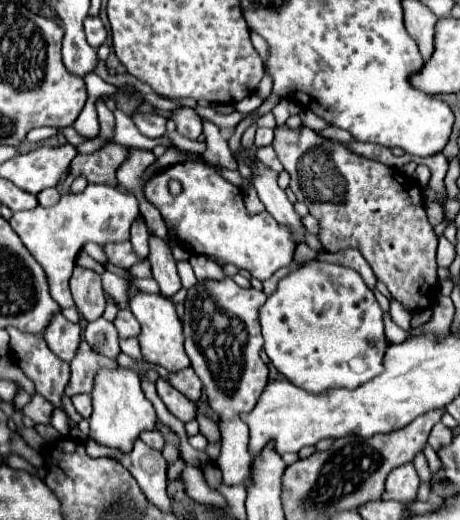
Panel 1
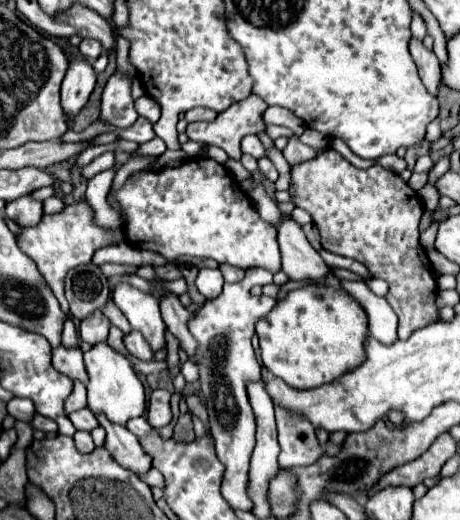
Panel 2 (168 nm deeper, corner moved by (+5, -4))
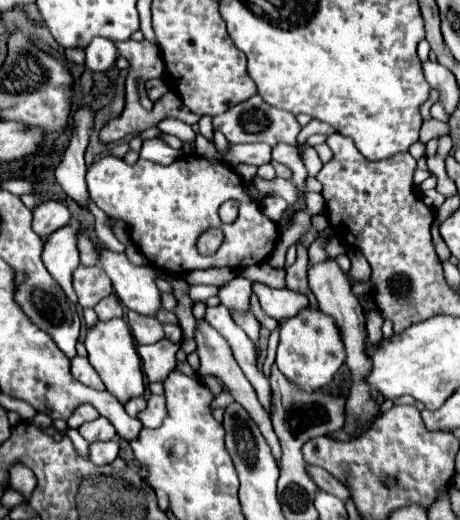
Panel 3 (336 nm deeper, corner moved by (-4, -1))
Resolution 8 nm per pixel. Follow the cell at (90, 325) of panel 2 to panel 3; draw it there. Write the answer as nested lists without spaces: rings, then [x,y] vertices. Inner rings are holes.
[[[112,293],[112,295],[108,295],[108,297],[104,297],[104,301],[100,301],[96,307],[94,307],[94,311],[96,311],[96,315],[98,315],[98,319],[100,321],[110,321],[110,319],[114,319],[114,317],[122,317],[124,315],[124,311],[122,311],[122,305],[120,305],[120,301],[118,301],[118,297]]]

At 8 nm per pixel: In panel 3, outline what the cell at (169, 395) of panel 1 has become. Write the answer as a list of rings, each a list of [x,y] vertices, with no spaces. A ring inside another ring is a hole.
[[[150,395],[148,397],[148,407],[144,409],[144,413],[140,413],[142,425],[154,429],[164,421],[164,417],[168,417],[164,395]]]

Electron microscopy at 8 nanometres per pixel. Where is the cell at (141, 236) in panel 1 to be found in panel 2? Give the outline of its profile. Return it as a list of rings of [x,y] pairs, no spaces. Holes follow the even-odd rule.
[[[135,152],[135,156],[131,156],[131,158],[127,158],[127,162],[117,170],[115,178],[113,180],[113,184],[107,196],[107,201],[110,206],[121,214],[121,208],[119,208],[119,204],[115,202],[115,192],[125,183],[133,172],[137,172],[137,170],[147,170],[147,168],[151,168],[151,162],[155,162],[157,158],[149,158],[149,156],[141,156],[141,154],[137,154]]]

